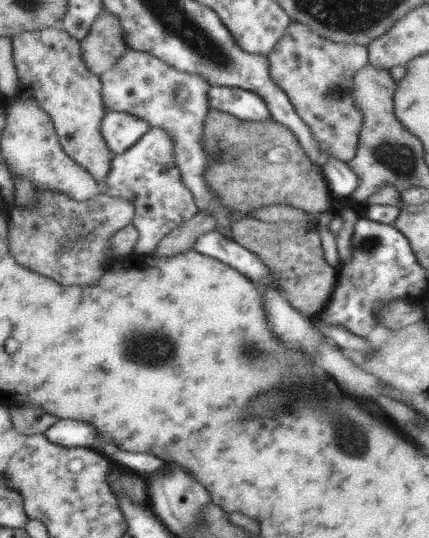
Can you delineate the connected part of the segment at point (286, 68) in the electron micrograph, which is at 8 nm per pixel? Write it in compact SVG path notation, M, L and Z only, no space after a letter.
M290 19L290 27L276 47L267 55L270 60L272 79L290 97L295 110L311 129L321 157L330 162L332 158L340 158L346 163L355 156L359 142L359 133L363 126L363 113L355 106L351 92L353 81L359 69L370 63L370 52L366 46L357 43L340 43L318 35L309 25Z

